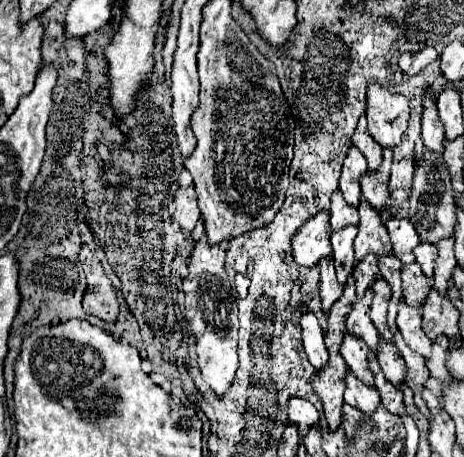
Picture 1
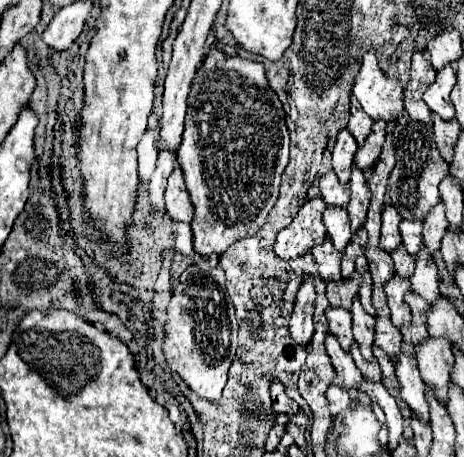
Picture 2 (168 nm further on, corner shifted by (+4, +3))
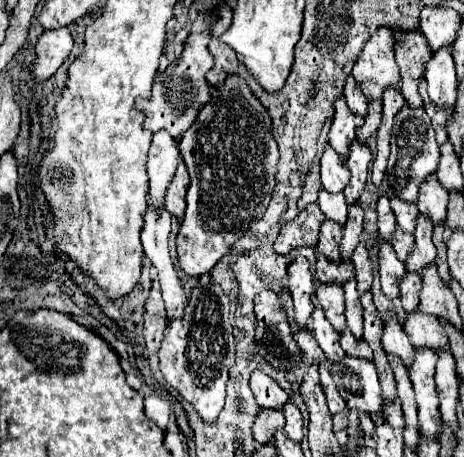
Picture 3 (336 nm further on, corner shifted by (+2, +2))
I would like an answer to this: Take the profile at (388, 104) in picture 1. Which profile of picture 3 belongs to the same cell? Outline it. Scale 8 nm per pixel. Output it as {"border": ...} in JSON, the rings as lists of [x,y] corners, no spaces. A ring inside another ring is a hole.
{"border":[[[380,27],[364,45],[354,61],[352,75],[364,89],[370,101],[382,99],[382,93],[390,85],[400,83],[398,65],[394,61],[394,37],[388,27]]]}

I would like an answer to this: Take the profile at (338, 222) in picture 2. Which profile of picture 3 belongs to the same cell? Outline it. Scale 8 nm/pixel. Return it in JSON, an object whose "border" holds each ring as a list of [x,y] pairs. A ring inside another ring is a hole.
{"border":[[[320,187],[318,205],[320,205],[322,213],[326,215],[326,219],[332,219],[332,221],[344,225],[344,221],[348,217],[348,203],[346,203],[344,193],[328,193],[326,189]]]}

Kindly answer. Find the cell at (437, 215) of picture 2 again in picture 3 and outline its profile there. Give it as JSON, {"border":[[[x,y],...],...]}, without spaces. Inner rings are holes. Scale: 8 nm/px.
{"border":[[[436,175],[428,177],[428,181],[424,181],[424,185],[420,187],[420,197],[418,197],[416,205],[422,215],[428,215],[432,219],[432,223],[444,223],[448,191],[442,189]]]}

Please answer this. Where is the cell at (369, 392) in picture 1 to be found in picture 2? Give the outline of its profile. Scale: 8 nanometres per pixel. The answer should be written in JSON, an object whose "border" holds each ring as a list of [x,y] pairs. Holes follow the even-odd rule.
{"border":[[[332,334],[326,336],[326,352],[332,358],[332,364],[336,368],[336,378],[342,384],[342,388],[346,388],[346,390],[358,390],[358,384],[362,384],[364,376],[356,368],[352,356],[346,354],[346,352],[342,352],[338,340]]]}

